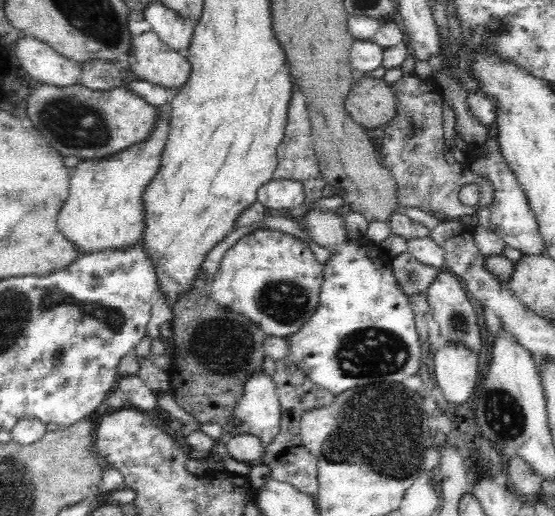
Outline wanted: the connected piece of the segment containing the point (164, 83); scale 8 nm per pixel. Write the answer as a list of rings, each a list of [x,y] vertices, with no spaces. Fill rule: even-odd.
[[[152,31],[131,35],[131,50],[128,51],[127,56],[129,68],[138,79],[147,80],[164,88],[176,87],[179,89],[187,82],[191,71],[191,64],[186,57],[178,55],[178,51],[163,43],[159,36]]]

